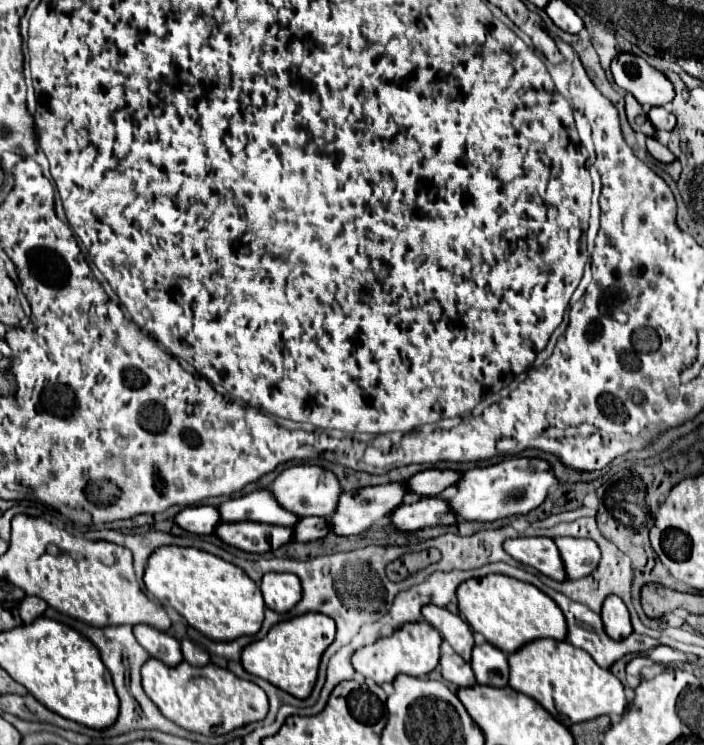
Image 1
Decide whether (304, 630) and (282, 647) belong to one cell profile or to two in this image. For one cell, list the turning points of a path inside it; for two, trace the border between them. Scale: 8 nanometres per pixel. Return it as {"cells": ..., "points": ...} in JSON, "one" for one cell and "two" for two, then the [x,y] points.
{"cells":"one","points":[[303,626],[294,636]]}

